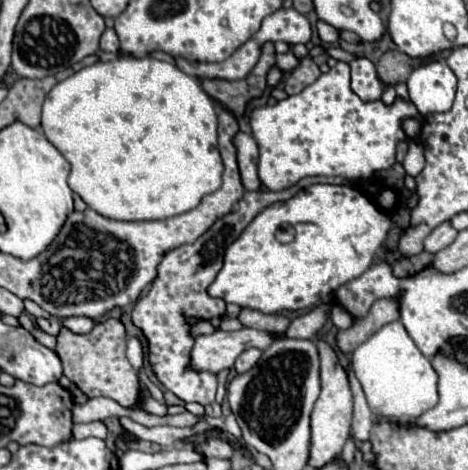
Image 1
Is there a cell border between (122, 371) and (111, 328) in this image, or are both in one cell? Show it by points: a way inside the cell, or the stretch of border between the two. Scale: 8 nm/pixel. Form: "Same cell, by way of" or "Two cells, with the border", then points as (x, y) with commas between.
Same cell, by way of (114, 374), (104, 341)

